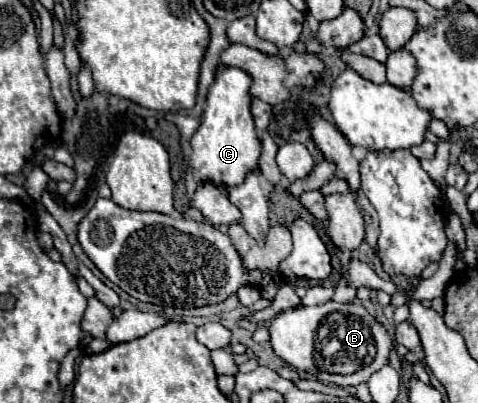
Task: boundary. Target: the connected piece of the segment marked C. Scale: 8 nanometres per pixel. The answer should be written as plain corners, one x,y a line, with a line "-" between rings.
219,66
213,86
207,94
207,108
201,118
201,126
191,138
191,166
197,182
213,182
217,186
241,184
243,176
257,168
261,154
261,142
255,132
251,114
251,76
235,66

